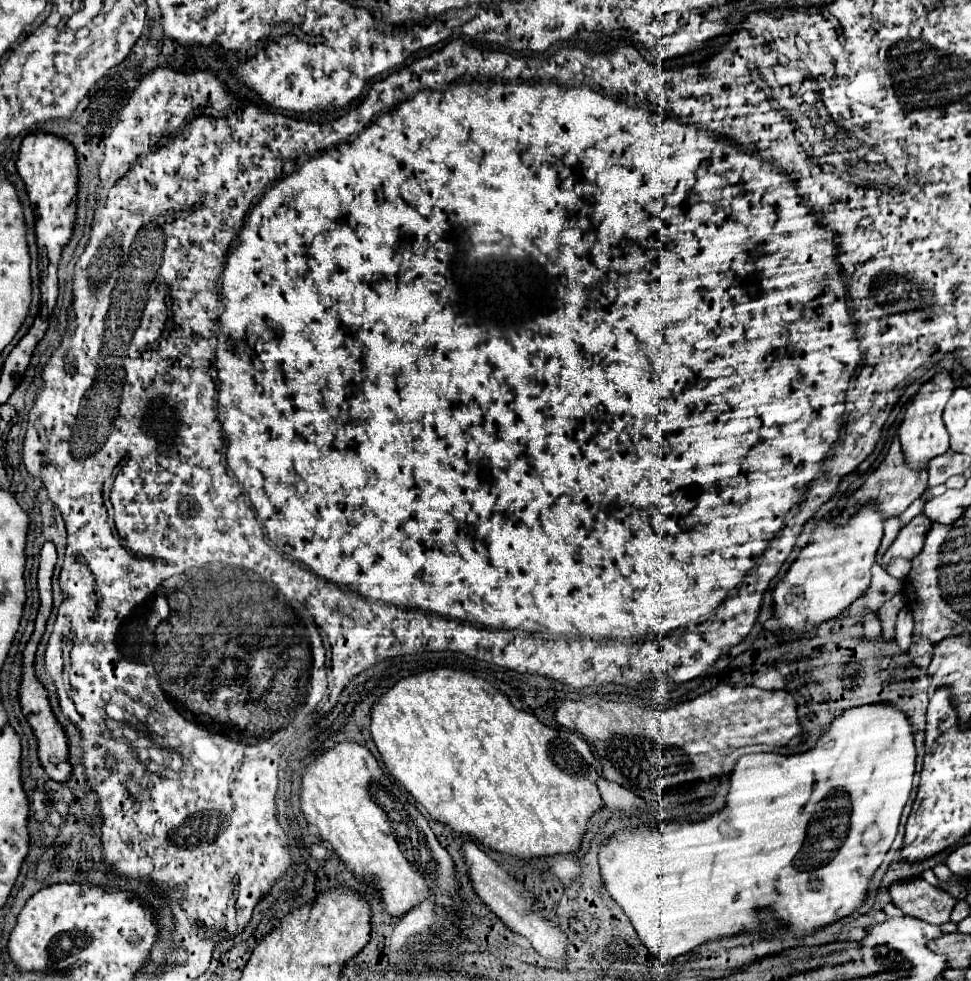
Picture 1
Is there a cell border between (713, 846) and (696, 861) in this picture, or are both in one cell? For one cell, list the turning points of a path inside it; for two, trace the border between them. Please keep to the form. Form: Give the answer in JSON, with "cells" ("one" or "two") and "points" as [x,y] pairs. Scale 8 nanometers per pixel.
{"cells":"one","points":[[702,851]]}

